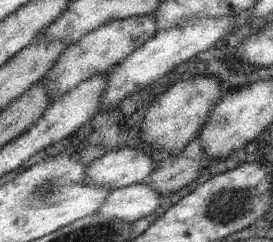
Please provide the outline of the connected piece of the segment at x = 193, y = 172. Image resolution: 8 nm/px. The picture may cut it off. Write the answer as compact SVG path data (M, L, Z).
M178 155L160 158L156 169L145 180L146 185L170 195L191 184L203 171L203 162Z

